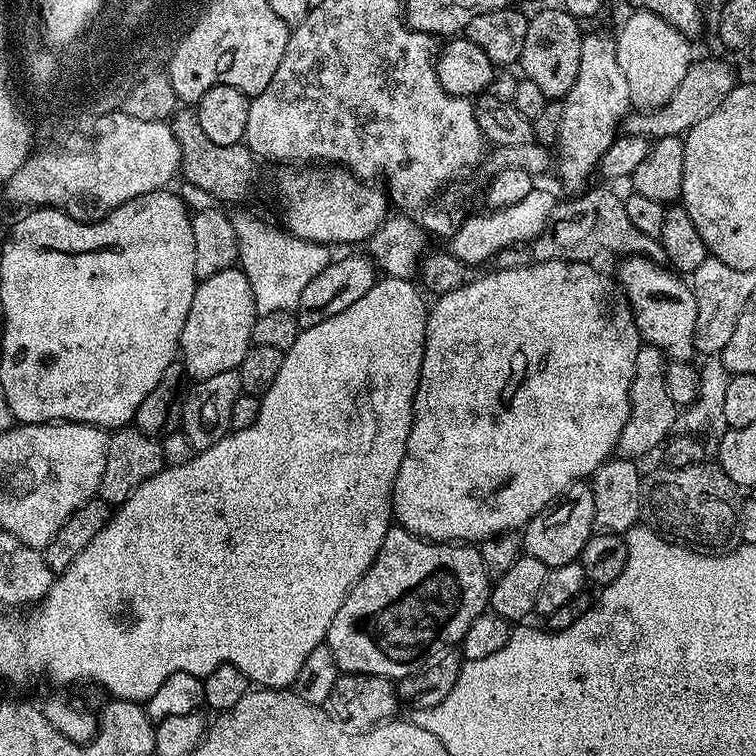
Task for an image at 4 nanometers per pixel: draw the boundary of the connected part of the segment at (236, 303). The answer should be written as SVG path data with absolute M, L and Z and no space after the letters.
M239 267L218 270L218 274L210 274L210 278L199 281L180 335L178 356L185 373L198 381L214 378L214 374L237 371L253 345L252 331L257 315L254 290L250 290L250 282L246 282L246 274Z

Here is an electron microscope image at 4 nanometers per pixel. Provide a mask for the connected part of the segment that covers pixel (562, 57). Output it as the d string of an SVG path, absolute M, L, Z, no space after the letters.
M560 6L531 13L526 30L526 46L522 46L518 64L524 67L523 75L526 79L535 82L542 89L542 94L546 94L550 100L567 96L578 78L582 31L576 24L579 24L577 17L571 16Z

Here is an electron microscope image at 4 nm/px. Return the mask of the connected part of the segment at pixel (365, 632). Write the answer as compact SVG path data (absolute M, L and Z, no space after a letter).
M404 528L388 529L382 550L370 570L348 591L342 610L330 622L328 644L341 673L380 675L395 682L417 672L434 654L456 648L474 623L489 607L490 577L480 557L480 549L464 542L425 540Z

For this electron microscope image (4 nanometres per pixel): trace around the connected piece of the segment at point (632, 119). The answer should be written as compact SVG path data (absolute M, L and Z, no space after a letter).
M706 58L694 60L687 68L681 85L674 90L674 94L660 108L653 110L635 109L625 117L622 128L630 136L647 136L657 140L666 136L682 136L698 122L712 113L735 88L736 78L730 65L722 60Z

